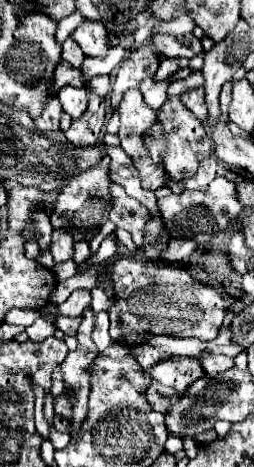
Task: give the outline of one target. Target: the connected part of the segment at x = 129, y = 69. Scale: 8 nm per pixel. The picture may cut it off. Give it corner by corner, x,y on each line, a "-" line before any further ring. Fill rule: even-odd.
139,47
131,53
127,61
119,65
117,79
113,83
111,91
111,109
115,111
125,89
129,87
139,87
145,77
153,77
159,67
159,57
151,47

